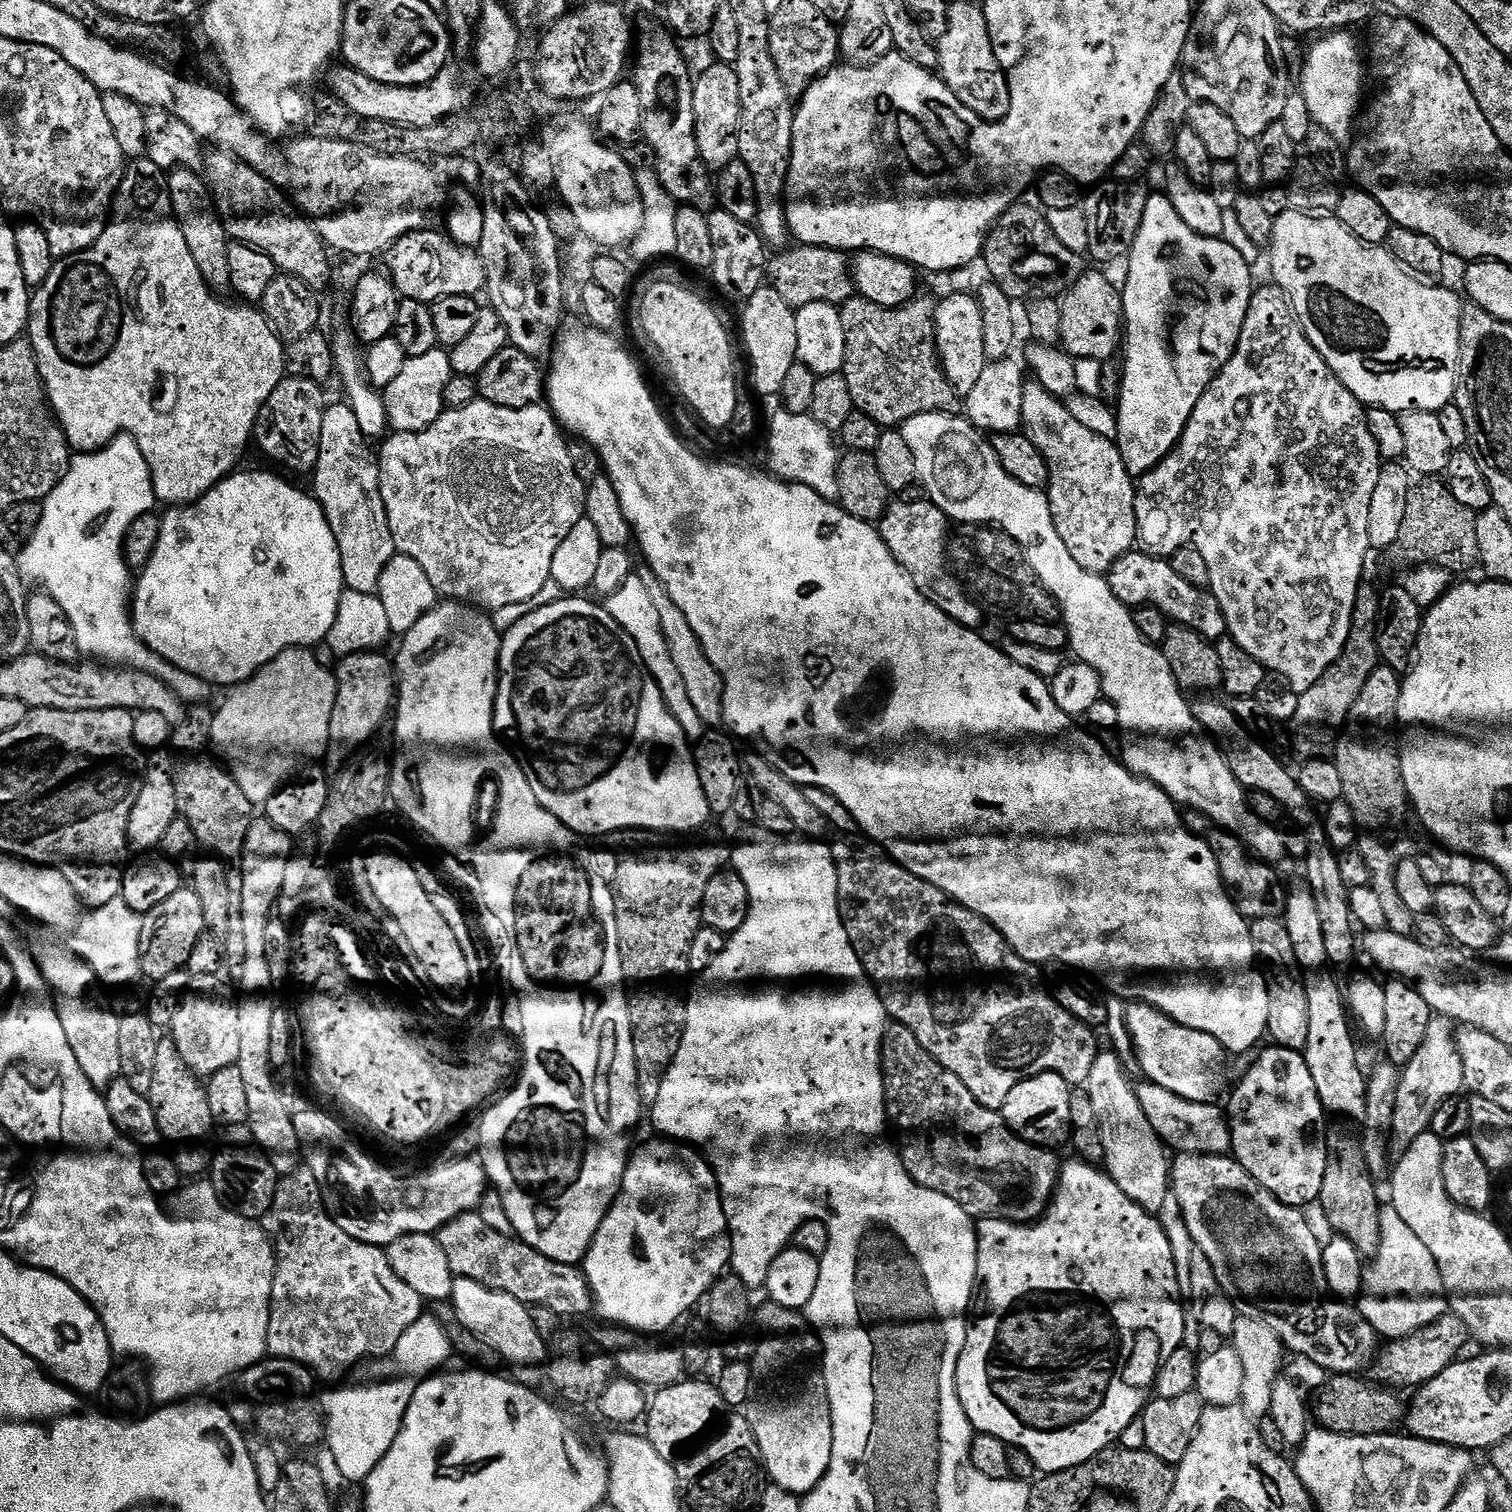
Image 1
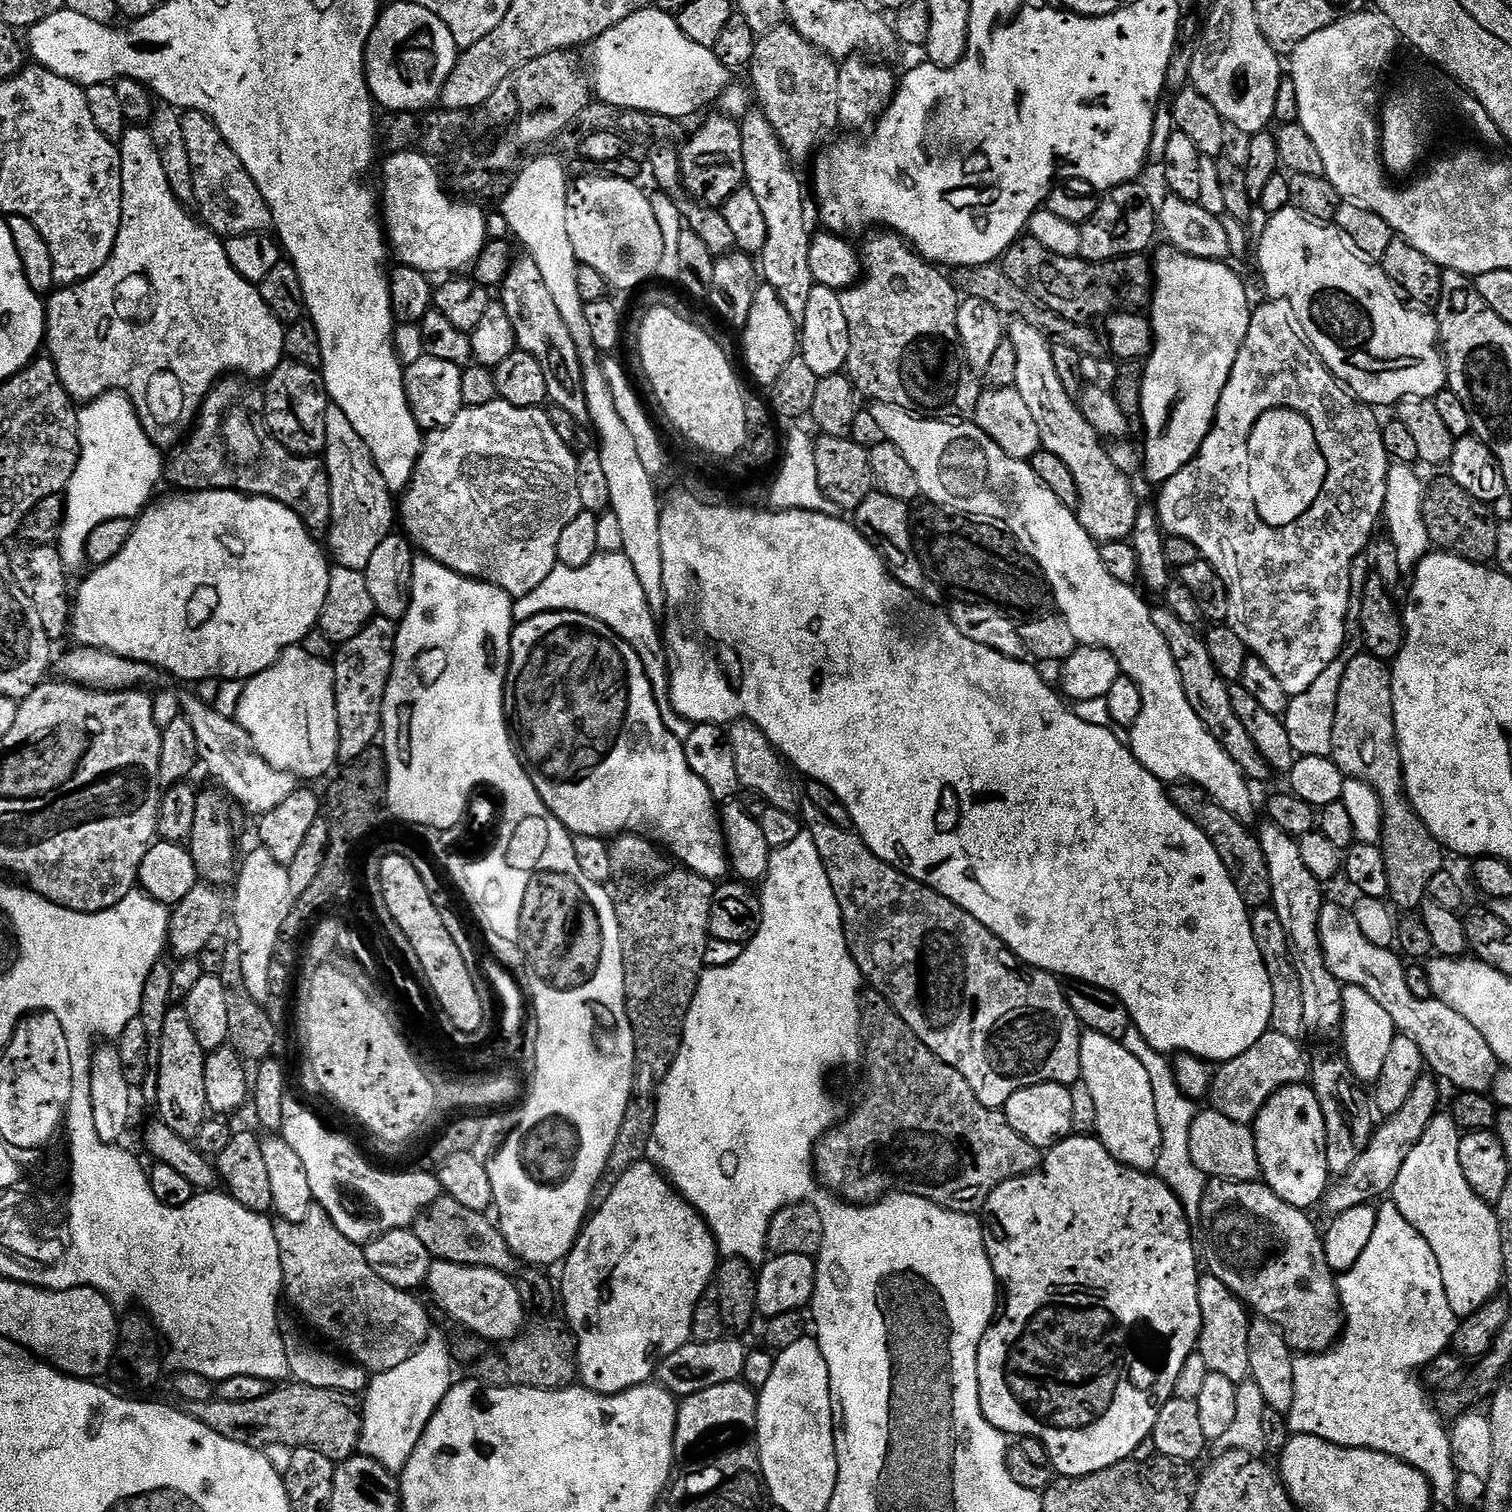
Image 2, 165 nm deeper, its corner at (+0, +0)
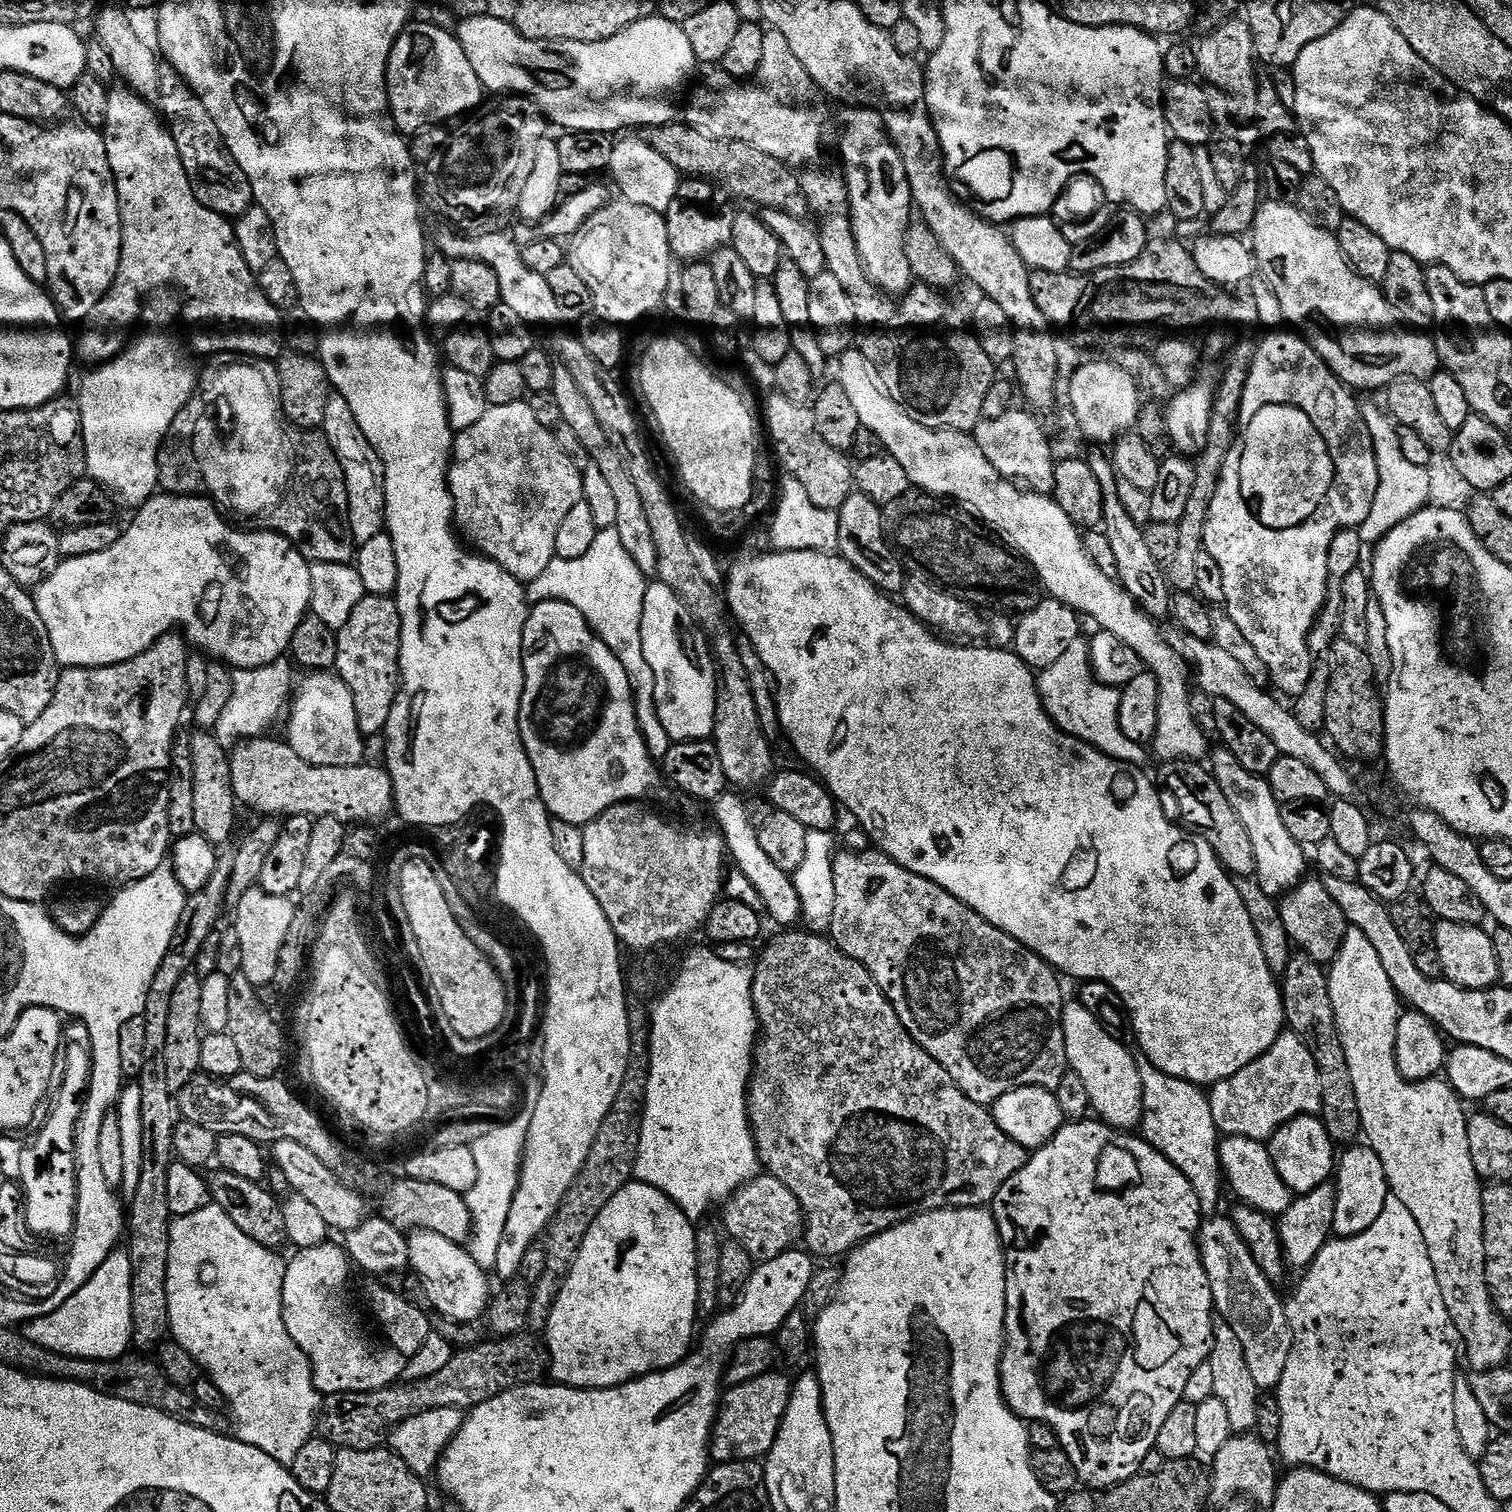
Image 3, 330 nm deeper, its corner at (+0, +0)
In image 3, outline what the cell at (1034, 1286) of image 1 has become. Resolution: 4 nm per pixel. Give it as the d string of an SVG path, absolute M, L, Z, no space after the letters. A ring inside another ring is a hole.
M1085 1118L1079 1122L1065 1123L1064 1127L1058 1130L1058 1134L1054 1134L1054 1138L1050 1143L1043 1144L1041 1148L1035 1149L1035 1151L1029 1155L1026 1166L1022 1166L1022 1170L1018 1170L1018 1174L1014 1174L1014 1178L1010 1178L1010 1182L1006 1182L1006 1186L1002 1186L1002 1190L998 1190L998 1194L993 1198L990 1205L990 1211L994 1222L998 1226L1000 1244L1004 1247L1004 1265L1006 1266L1004 1353L1000 1359L1000 1389L1004 1395L1004 1401L1007 1402L1008 1408L1012 1412L1015 1412L1021 1420L1025 1422L1037 1420L1046 1426L1050 1426L1054 1430L1057 1445L1068 1455L1070 1462L1074 1462L1076 1479L1081 1485L1087 1486L1092 1490L1103 1490L1105 1488L1113 1488L1115 1484L1126 1482L1129 1478L1140 1472L1140 1467L1146 1458L1146 1454L1150 1454L1154 1451L1156 1439L1158 1438L1158 1430L1162 1430L1162 1425L1165 1424L1166 1417L1170 1415L1170 1410L1174 1410L1174 1406L1178 1406L1184 1400L1186 1382L1190 1382L1190 1374L1194 1374L1194 1370L1198 1370L1198 1366L1207 1364L1208 1358L1212 1354L1214 1305L1212 1302L1210 1282L1206 1278L1206 1270L1200 1261L1198 1233L1202 1223L1202 1213L1200 1210L1199 1196L1195 1192L1194 1186L1187 1180L1185 1174L1182 1174L1182 1172L1178 1170L1177 1166L1172 1165L1163 1154L1156 1150L1154 1146L1148 1144L1147 1141L1139 1135L1129 1134L1124 1130L1117 1130L1096 1118Z

